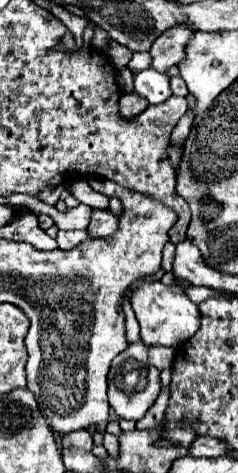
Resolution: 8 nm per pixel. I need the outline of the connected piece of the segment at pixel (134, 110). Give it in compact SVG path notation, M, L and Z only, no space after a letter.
M133 91L121 95L119 106L121 106L123 118L131 118L131 116L143 112L149 106L149 103L146 98L139 96L137 92Z

